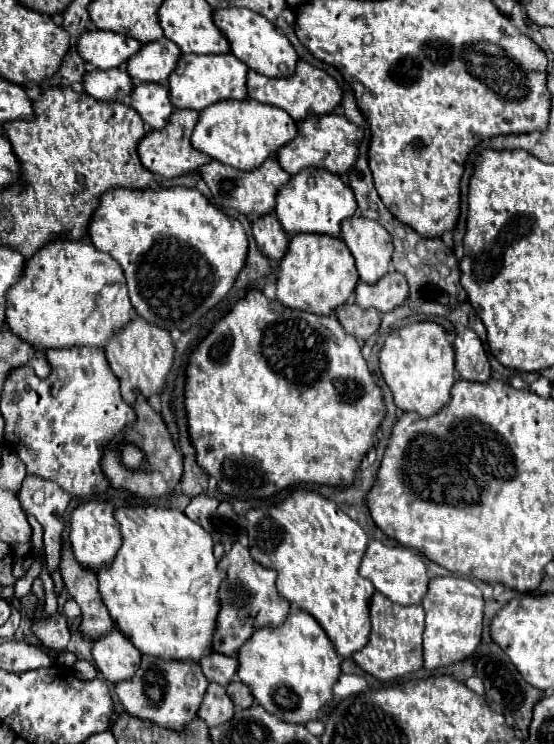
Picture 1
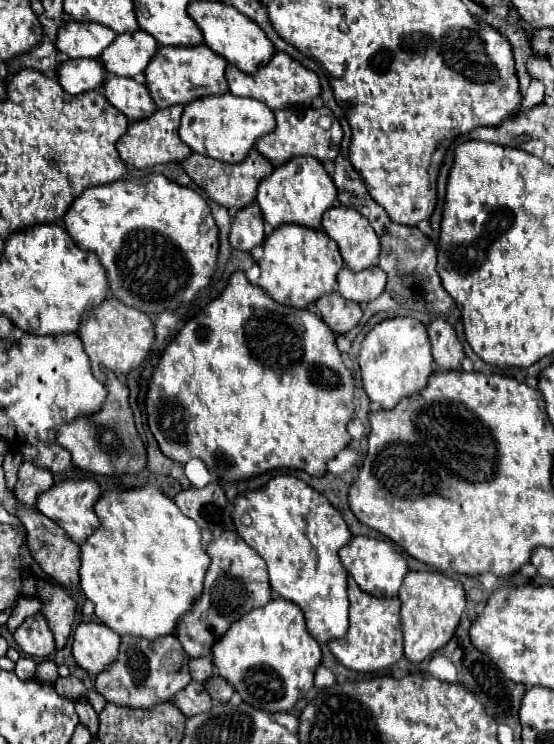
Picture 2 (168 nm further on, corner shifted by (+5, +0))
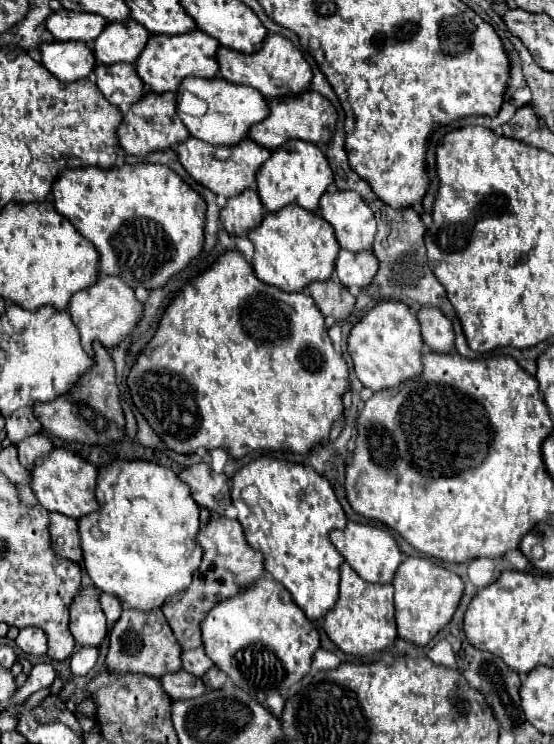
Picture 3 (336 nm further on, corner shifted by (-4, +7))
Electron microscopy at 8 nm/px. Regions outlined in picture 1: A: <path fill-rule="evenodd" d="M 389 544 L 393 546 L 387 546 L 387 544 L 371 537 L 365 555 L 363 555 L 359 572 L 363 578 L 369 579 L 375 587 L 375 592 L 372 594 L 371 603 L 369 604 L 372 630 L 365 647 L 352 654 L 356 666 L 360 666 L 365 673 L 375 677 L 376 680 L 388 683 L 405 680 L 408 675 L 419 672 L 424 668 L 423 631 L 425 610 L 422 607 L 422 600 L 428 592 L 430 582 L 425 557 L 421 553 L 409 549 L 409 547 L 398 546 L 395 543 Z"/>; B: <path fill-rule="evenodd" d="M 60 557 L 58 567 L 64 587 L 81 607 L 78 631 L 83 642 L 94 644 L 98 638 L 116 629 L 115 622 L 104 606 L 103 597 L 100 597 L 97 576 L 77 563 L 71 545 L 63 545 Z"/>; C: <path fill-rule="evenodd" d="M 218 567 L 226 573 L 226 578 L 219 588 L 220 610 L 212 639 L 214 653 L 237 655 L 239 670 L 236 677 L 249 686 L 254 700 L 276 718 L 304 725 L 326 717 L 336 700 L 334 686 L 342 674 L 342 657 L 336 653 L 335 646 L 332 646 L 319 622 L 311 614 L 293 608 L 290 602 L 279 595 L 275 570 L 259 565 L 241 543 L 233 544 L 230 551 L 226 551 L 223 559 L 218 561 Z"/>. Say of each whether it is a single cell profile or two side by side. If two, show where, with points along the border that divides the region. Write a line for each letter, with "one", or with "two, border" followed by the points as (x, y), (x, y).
A: two, border (375, 591), (383, 593), (394, 603), (421, 605)
B: one
C: two, border (293, 608), (279, 625), (256, 628), (238, 648), (237, 654)

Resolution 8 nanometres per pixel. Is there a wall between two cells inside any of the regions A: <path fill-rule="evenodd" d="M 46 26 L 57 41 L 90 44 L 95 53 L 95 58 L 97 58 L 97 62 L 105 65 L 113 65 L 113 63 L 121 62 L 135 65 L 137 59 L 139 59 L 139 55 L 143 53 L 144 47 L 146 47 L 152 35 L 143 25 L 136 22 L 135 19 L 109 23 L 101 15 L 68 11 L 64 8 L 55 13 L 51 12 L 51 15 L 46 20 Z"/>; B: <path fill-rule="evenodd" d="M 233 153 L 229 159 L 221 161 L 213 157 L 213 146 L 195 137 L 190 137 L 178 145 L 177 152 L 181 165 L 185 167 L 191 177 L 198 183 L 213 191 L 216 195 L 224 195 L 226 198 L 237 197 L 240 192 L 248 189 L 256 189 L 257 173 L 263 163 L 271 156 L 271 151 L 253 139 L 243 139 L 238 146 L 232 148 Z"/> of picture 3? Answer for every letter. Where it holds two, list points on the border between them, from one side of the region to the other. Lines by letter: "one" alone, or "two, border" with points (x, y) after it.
A: two, border (108, 22), (102, 29), (102, 33), (90, 44)
B: one

